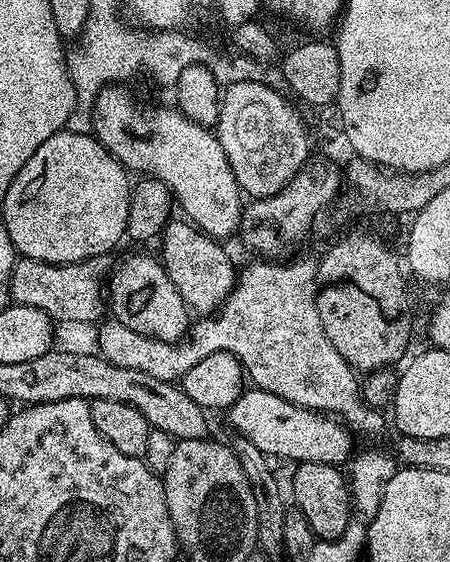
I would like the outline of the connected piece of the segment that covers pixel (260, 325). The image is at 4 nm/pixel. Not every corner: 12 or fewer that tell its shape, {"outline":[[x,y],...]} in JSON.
{"outline":[[319,260],[241,268],[185,341],[97,324],[97,354],[174,383],[232,353],[257,390],[378,435],[324,333]]}

